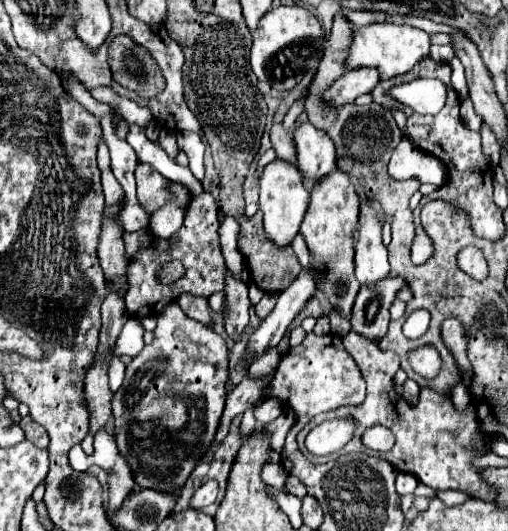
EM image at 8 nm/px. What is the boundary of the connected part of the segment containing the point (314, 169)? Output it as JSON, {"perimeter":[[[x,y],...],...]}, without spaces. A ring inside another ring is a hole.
{"perimeter":[[[304,121],[294,131],[294,141],[298,151],[296,167],[310,185],[316,185],[322,177],[336,171],[334,143],[324,131],[318,131],[310,121]]]}

